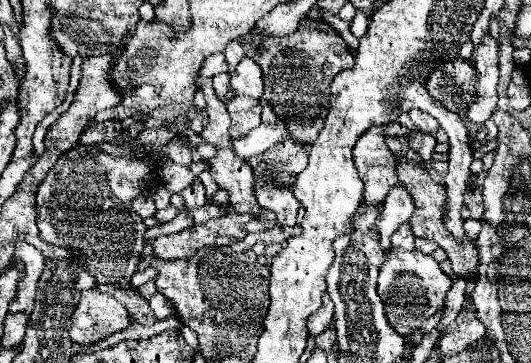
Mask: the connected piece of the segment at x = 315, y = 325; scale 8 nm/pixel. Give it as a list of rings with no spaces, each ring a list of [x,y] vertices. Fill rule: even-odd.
[[[327,293],[323,295],[323,305],[325,305],[325,309],[315,311],[315,313],[309,317],[307,329],[309,329],[309,335],[311,335],[311,337],[317,337],[319,333],[323,333],[323,331],[327,329],[327,323],[333,319],[333,303],[331,303],[331,299],[329,299]]]

